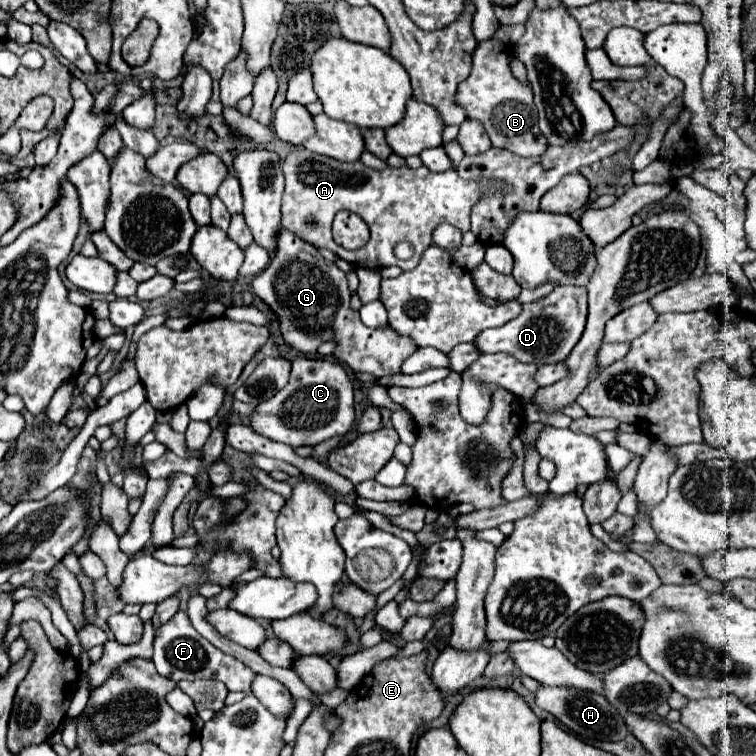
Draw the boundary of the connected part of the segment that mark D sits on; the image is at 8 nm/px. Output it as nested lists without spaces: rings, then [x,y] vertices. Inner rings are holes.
[[[562,285],[544,299],[522,305],[522,313],[502,327],[486,329],[476,337],[476,345],[482,353],[510,353],[524,363],[560,363],[568,357],[574,345],[580,341],[588,315],[586,287]]]

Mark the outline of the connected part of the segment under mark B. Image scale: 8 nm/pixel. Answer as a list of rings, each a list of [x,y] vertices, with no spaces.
[[[496,39],[478,43],[472,55],[472,71],[468,79],[458,85],[456,105],[464,107],[468,119],[476,119],[484,125],[494,147],[508,149],[520,157],[536,157],[546,151],[548,143],[536,125],[538,113],[532,101],[532,89],[518,83],[518,79],[512,75],[510,57],[512,51],[508,45],[502,45]]]

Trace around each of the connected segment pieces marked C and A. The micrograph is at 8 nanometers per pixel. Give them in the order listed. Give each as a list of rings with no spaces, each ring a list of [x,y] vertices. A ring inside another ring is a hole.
[[[294,357],[288,385],[278,391],[270,401],[260,403],[252,413],[252,429],[272,441],[290,447],[318,445],[332,437],[346,435],[356,421],[352,381],[342,363],[330,359]]]
[[[298,147],[296,151],[292,151],[286,157],[286,161],[282,163],[282,167],[284,167],[284,177],[286,177],[286,189],[284,189],[284,197],[282,197],[282,227],[316,247],[326,247],[326,249],[334,251],[340,259],[344,259],[356,267],[368,267],[368,269],[382,269],[388,265],[398,265],[404,271],[414,269],[418,265],[424,249],[428,249],[432,245],[432,231],[436,229],[436,225],[450,223],[460,231],[470,229],[470,207],[480,199],[482,189],[490,187],[486,181],[478,181],[478,183],[464,181],[458,177],[458,173],[454,169],[448,169],[442,173],[432,173],[424,165],[418,169],[410,169],[408,165],[404,165],[398,169],[386,167],[384,171],[376,171],[376,169],[366,167],[360,161],[342,163],[332,157],[324,157],[324,155],[306,151],[304,147]],[[342,209],[348,209],[348,211],[360,215],[364,219],[364,223],[368,225],[370,239],[364,247],[348,251],[332,239],[332,217],[336,215],[336,211],[342,211]],[[402,241],[408,241],[414,247],[414,255],[408,261],[400,261],[394,255],[394,247]]]

